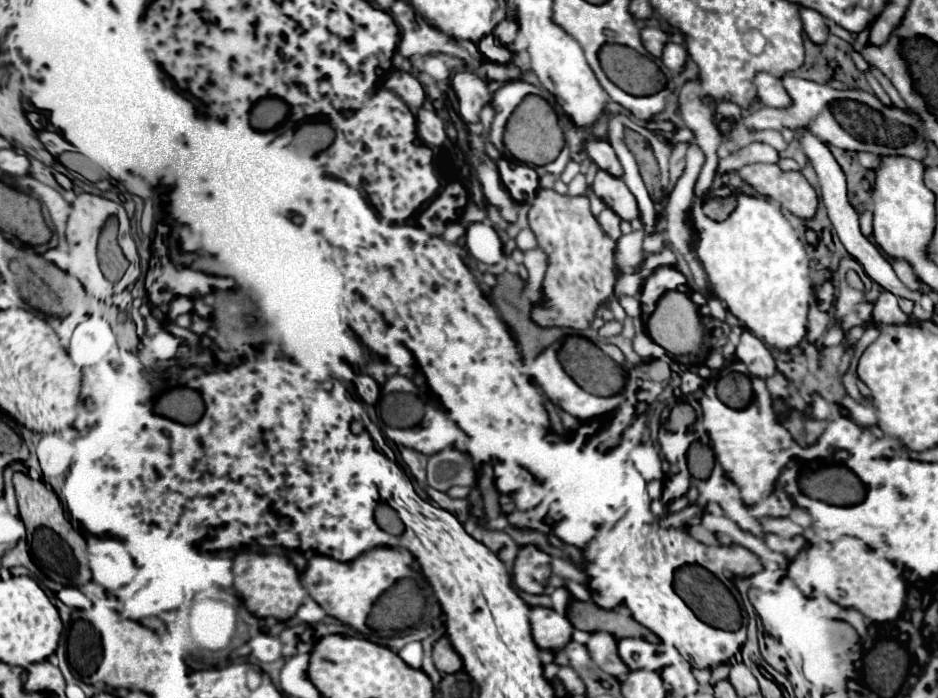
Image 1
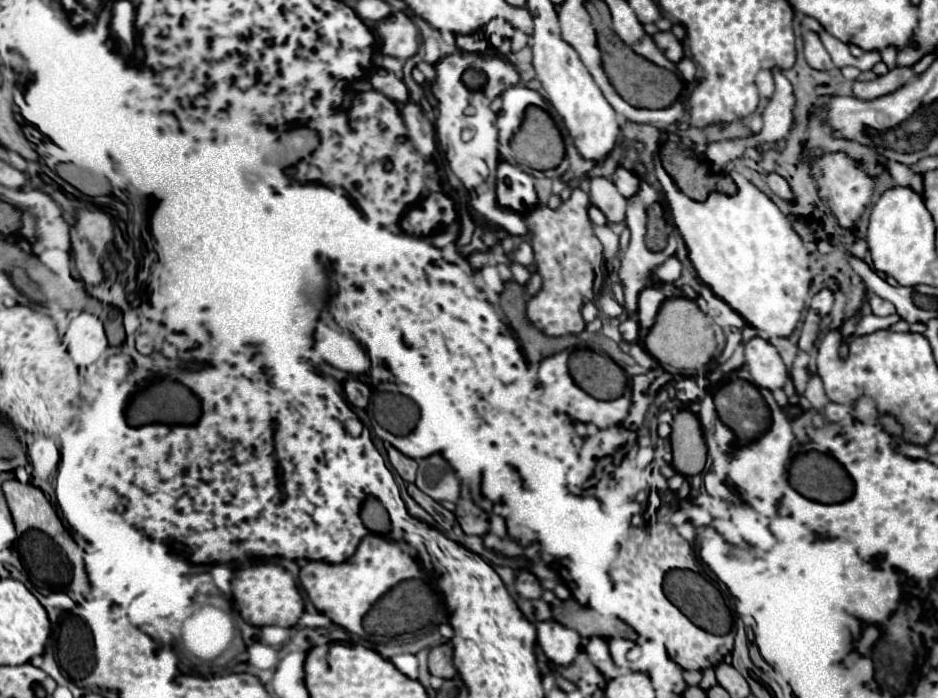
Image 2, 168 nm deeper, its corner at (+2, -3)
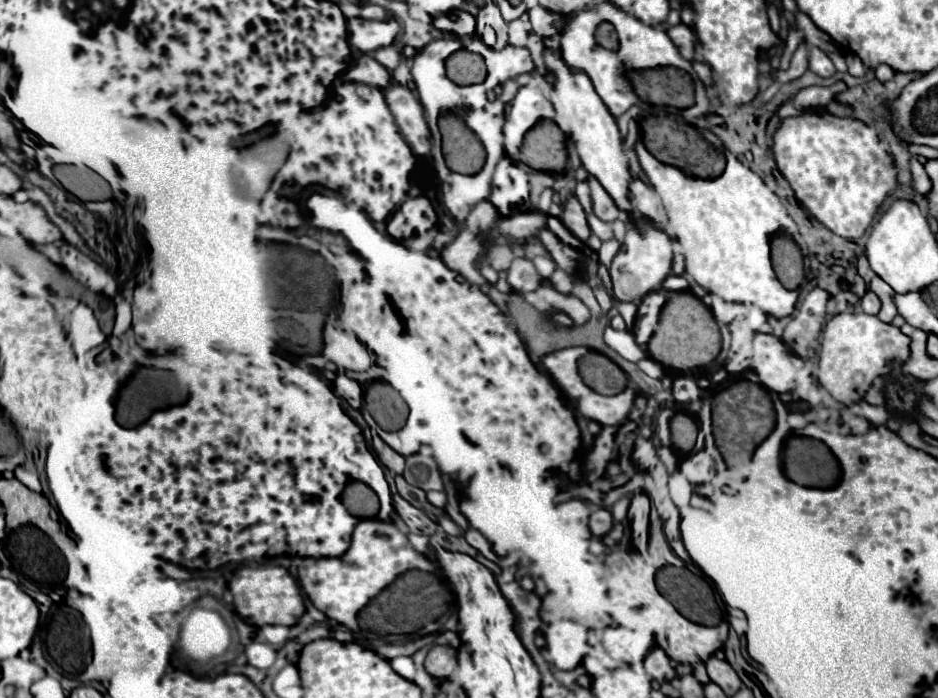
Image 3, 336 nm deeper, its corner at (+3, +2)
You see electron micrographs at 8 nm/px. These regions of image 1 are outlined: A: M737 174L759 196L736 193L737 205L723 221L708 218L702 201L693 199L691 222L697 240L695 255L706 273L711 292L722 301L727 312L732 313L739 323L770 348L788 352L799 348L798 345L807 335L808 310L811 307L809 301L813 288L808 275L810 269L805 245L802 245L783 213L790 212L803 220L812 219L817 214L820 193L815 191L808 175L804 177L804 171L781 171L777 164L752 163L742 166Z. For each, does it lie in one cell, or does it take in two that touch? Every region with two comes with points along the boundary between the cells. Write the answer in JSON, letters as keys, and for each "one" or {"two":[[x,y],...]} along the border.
{"A":{"two":[[759,196],[762,195],[772,199],[784,211]]}}

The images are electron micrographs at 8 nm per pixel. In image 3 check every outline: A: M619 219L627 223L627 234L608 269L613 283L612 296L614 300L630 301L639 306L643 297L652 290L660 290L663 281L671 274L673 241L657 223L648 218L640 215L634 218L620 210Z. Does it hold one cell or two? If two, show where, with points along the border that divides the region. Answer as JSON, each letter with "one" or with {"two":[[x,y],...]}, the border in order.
{"A":"one"}

